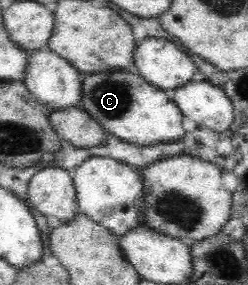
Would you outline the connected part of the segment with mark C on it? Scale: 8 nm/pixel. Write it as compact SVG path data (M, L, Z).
M125 71L85 73L80 75L79 105L101 124L107 134L115 135L133 145L156 145L177 142L183 137L181 112L170 93L147 83L139 74Z

